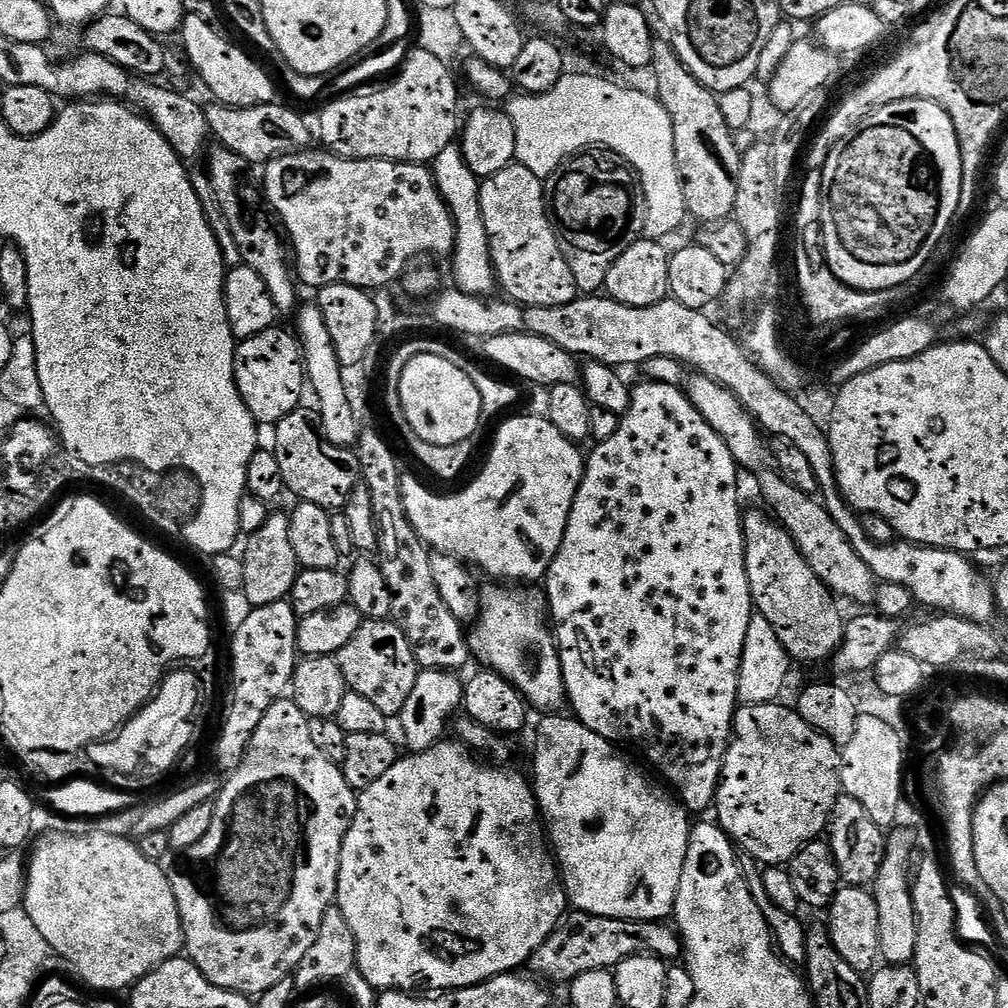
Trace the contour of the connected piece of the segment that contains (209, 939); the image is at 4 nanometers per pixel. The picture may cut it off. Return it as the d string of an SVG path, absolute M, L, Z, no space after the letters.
M281 698L272 703L270 710L266 710L266 715L262 717L262 722L258 722L258 730L254 730L254 738L250 738L250 746L242 762L236 771L223 781L220 794L214 801L216 809L210 830L206 830L202 842L194 842L194 846L183 849L184 861L177 866L176 873L173 871L170 876L184 931L187 959L196 964L200 973L214 986L249 998L258 998L263 992L270 990L270 986L278 986L278 982L289 979L295 973L298 962L306 958L306 950L310 950L310 945L318 936L322 914L326 914L326 910L333 907L336 899L342 842L350 830L356 813L357 793L346 782L343 767L330 762L330 758L326 758L326 754L322 754L322 750L314 746L308 729L309 719L310 717L302 710L298 710L298 706L291 698Z

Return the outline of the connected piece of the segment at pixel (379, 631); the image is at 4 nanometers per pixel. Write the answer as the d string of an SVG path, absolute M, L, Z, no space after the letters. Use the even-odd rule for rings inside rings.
M392 619L364 620L358 634L342 646L338 659L351 691L363 694L368 701L374 702L384 716L399 717L406 698L410 698L410 690L414 690L418 665L410 650L410 642L406 642L406 634L402 634Z

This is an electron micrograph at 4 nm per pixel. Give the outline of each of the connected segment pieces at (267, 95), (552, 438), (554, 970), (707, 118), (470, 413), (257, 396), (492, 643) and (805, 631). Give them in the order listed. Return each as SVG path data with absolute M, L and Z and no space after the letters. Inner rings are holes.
M185 15L184 23L178 29L178 36L184 39L184 52L192 63L200 80L213 92L215 99L235 108L249 108L259 104L270 104L277 99L276 88L260 64L255 64L236 44L231 44L224 36L216 33L213 25L200 17Z
M527 415L507 417L509 420L496 432L496 441L488 452L484 469L477 474L476 481L461 492L453 496L435 496L412 476L405 475L400 481L408 520L429 549L463 560L473 569L481 568L496 582L543 581L547 577L548 567L562 546L576 491L584 477L585 453L580 453L573 440L566 438L566 434L545 417Z
M572 910L565 915L560 927L552 931L550 938L538 946L527 967L533 977L552 986L564 986L578 978L578 974L586 974L586 970L614 970L626 958L645 954L658 956L665 962L679 961L682 956L680 933L671 923L659 920L623 920Z
M667 39L652 41L652 63L650 73L656 79L654 95L670 114L674 126L674 154L678 174L682 182L682 194L688 207L688 216L701 225L713 224L715 220L726 220L735 210L736 178L733 169L742 155L736 149L734 129L728 124L717 93L712 92L678 58Z
M422 354L410 360L402 370L400 396L406 422L410 422L414 434L425 442L434 442L434 446L454 446L454 442L472 440L482 423L478 386L446 358Z
M280 326L262 330L236 346L234 378L242 402L261 425L275 426L286 414L301 407L300 395L306 392L306 373L299 339L291 331L283 332Z
M496 582L483 585L480 614L474 621L476 632L469 631L466 639L471 655L475 659L477 656L485 669L509 680L533 709L545 708L545 713L556 714L563 709L560 707L565 707L568 698L560 651L556 649L554 632L546 619L545 601L524 588L527 587L501 586Z
M752 508L743 513L744 557L755 611L770 622L778 642L793 661L816 664L833 655L844 640L846 616L840 613L837 597L829 593L798 550L791 534L767 511Z

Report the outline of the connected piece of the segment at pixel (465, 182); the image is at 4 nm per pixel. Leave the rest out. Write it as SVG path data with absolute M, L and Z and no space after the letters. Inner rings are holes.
M453 142L442 150L430 162L432 177L436 179L436 188L448 213L452 215L452 222L456 227L456 244L452 248L450 263L452 263L452 276L455 287L471 296L487 297L498 281L492 266L492 253L488 246L488 235L482 218L480 206L481 177L474 175L466 166L466 158L460 153L459 143Z

